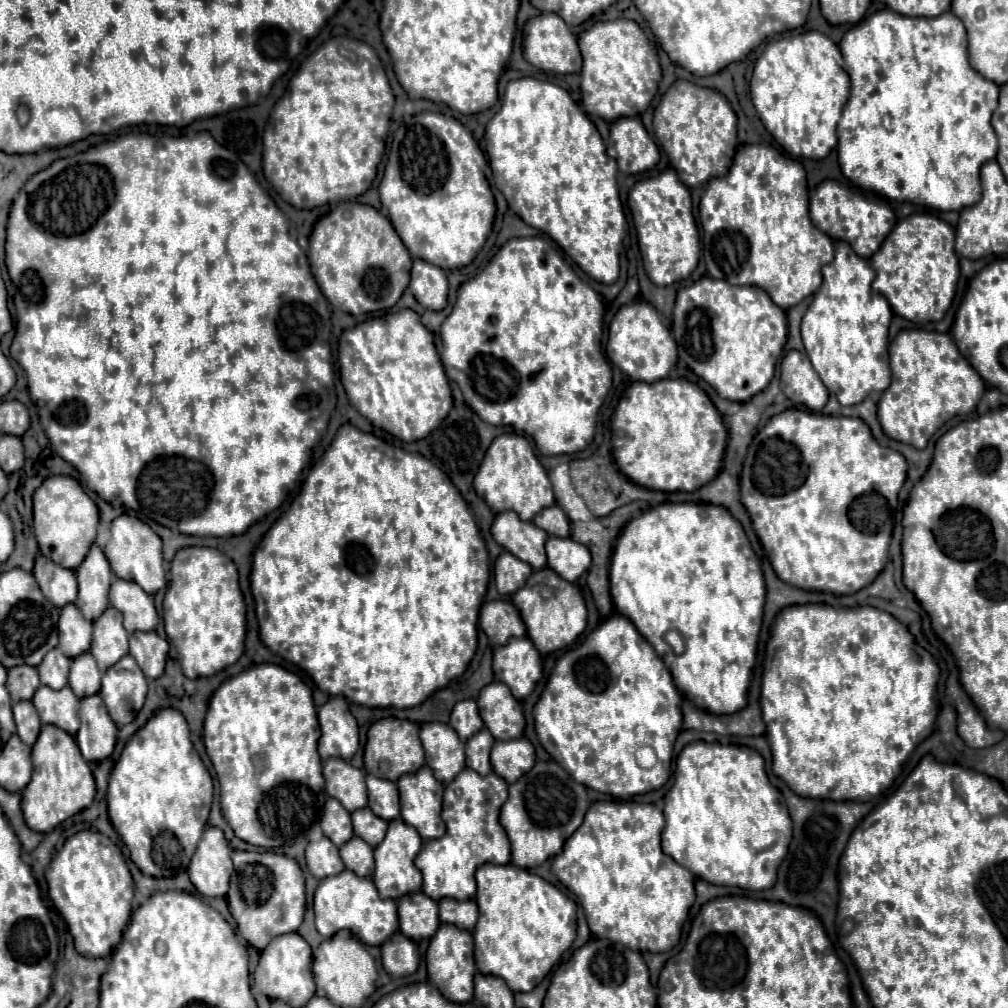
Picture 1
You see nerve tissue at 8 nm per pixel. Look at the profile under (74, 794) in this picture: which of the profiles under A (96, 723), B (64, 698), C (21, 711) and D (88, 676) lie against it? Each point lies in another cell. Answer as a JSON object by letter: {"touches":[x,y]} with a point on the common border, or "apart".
{"A":{"touches":[80,752]},"B":{"touches":[60,728]},"C":{"touches":[38,736]},"D":"apart"}

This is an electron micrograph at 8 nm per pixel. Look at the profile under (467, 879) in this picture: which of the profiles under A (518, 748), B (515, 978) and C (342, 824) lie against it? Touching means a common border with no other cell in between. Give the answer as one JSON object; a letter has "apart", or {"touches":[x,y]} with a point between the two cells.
{"A":{"touches":[501,777]},"B":{"touches":[481,865]},"C":"apart"}

